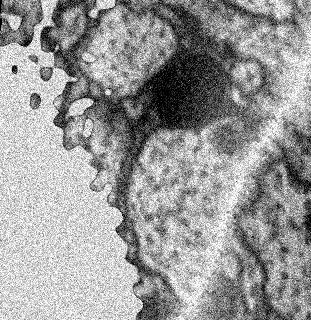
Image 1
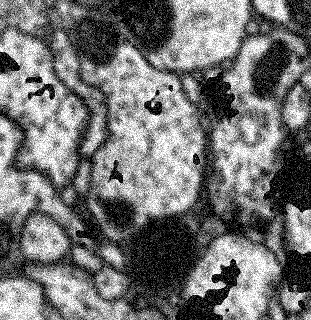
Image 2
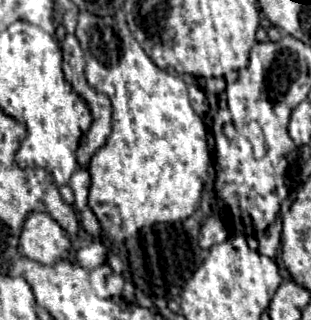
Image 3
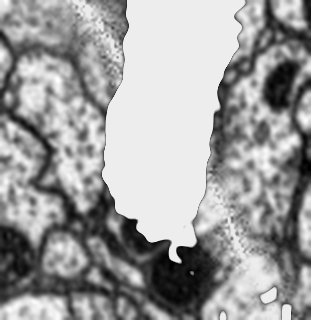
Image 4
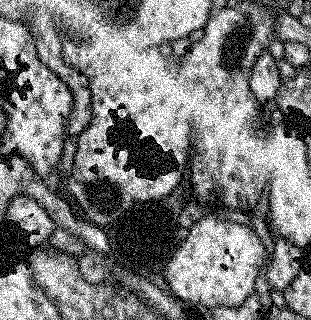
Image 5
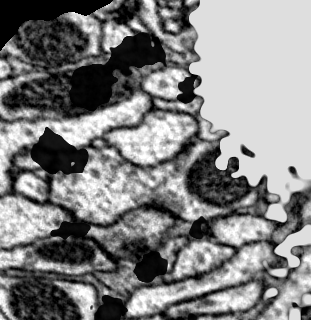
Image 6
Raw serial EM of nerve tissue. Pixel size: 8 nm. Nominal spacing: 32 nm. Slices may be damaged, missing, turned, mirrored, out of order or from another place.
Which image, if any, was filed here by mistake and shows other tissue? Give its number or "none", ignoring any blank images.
6

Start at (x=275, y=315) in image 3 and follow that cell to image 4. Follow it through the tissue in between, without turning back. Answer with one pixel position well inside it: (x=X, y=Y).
(x=310, y=282)

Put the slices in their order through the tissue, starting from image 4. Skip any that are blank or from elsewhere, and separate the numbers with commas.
4, 5, 2, 1, 3

